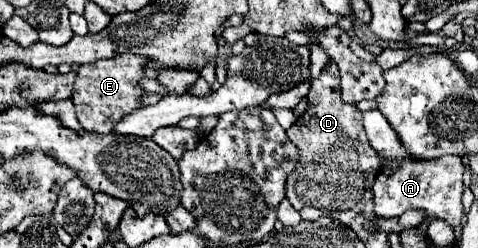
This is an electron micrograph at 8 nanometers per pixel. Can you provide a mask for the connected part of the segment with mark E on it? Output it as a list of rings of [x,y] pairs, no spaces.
[[[119,54],[107,60],[95,60],[91,64],[81,64],[77,68],[77,80],[73,90],[73,104],[77,112],[79,124],[97,134],[109,134],[113,132],[113,126],[117,120],[121,120],[129,110],[135,110],[141,106],[141,94],[143,90],[137,86],[143,78],[147,62],[145,58],[137,58],[135,54]]]

